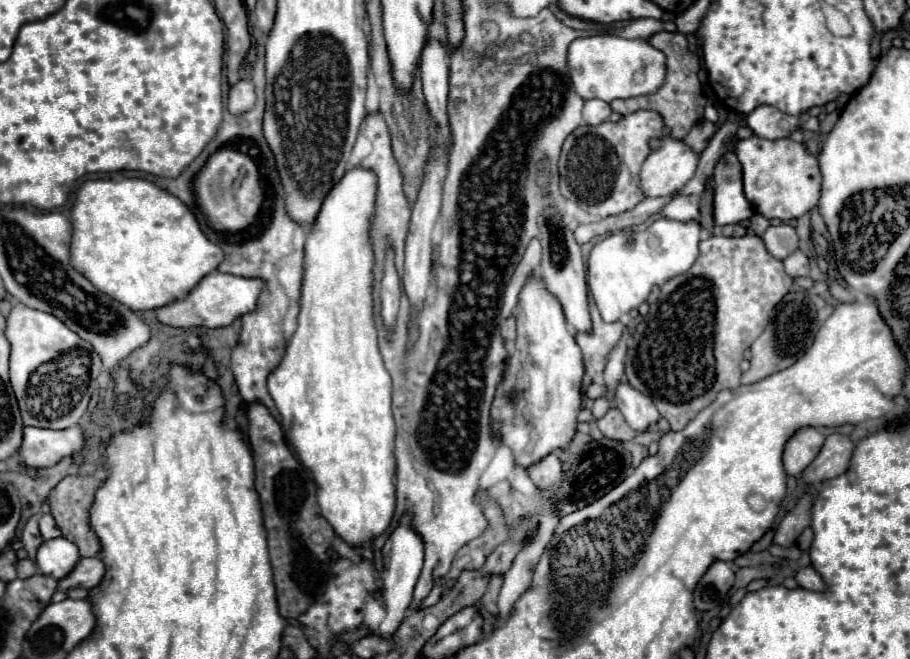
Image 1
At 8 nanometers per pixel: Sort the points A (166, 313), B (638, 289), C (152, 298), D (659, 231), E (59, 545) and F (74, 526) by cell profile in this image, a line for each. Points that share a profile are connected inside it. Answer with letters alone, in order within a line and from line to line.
A
B D
C
E
F

